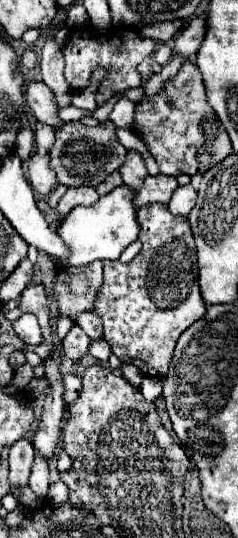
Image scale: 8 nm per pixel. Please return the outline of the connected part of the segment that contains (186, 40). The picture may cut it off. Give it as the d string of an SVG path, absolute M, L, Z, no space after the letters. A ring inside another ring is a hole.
M197 16L175 38L175 42L173 42L175 56L193 62L195 54L197 54L197 50L201 46L201 42L203 42L203 36L205 36L205 16Z

